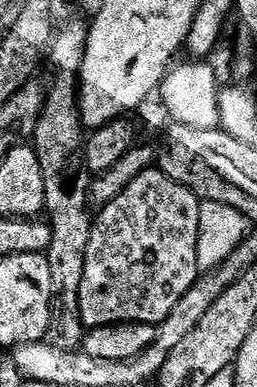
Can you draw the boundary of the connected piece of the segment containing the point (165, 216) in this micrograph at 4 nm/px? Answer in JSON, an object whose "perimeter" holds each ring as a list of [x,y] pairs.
{"perimeter":[[[157,167],[145,169],[143,173],[136,175],[136,179],[132,179],[132,183],[128,183],[128,187],[124,187],[124,191],[120,195],[116,195],[116,199],[112,199],[106,205],[101,206],[100,212],[102,214],[97,214],[92,239],[88,243],[88,255],[84,259],[84,283],[81,284],[80,295],[78,296],[82,324],[86,326],[87,330],[105,325],[125,325],[127,321],[139,321],[141,325],[152,326],[157,326],[165,321],[166,316],[172,311],[172,307],[176,307],[176,303],[180,303],[182,296],[191,289],[200,276],[197,247],[198,236],[200,235],[201,210],[202,201],[191,189],[168,179],[168,175]]]}

